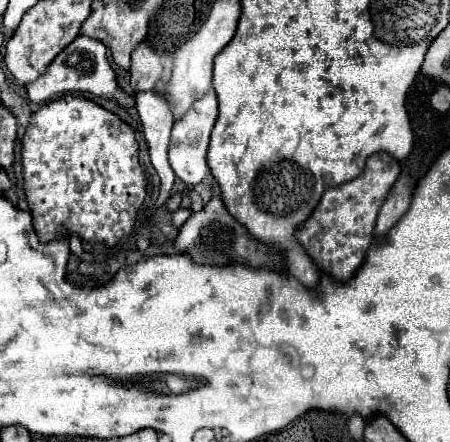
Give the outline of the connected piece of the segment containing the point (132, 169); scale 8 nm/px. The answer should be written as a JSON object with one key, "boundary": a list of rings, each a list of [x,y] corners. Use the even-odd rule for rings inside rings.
{"boundary":[[[69,93],[35,111],[23,137],[21,165],[41,241],[51,241],[57,233],[79,233],[85,241],[105,241],[113,247],[127,237],[147,185],[137,151],[135,131],[83,95]]]}

